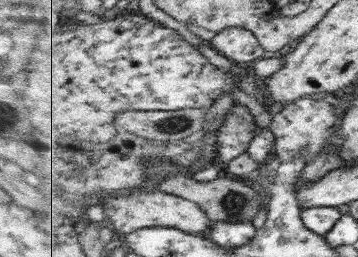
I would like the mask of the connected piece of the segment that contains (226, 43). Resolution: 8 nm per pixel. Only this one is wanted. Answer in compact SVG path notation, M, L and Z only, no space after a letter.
M230 27L216 32L209 44L231 61L247 67L262 59L265 51L257 36L242 27Z

